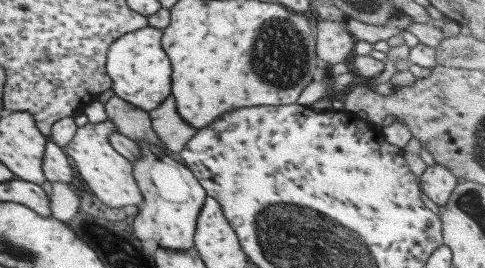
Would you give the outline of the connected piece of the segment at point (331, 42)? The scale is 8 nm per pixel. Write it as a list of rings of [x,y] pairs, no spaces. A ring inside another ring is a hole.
[[[321,19],[315,25],[316,55],[329,66],[346,62],[353,55],[355,38],[346,31],[346,19]]]

